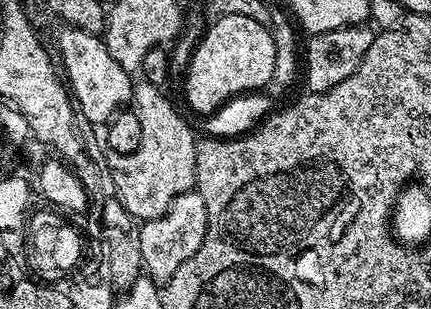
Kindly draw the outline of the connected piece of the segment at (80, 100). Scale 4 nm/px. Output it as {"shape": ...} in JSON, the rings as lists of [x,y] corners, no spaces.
{"shape":[[[61,27],[57,33],[57,49],[61,52],[61,63],[59,65],[65,68],[63,72],[64,80],[67,82],[67,89],[71,94],[72,100],[75,102],[76,108],[90,121],[93,125],[104,126],[113,120],[113,116],[117,112],[124,110],[126,106],[132,102],[133,87],[135,84],[130,70],[119,67],[119,63],[115,63],[115,59],[111,59],[111,55],[105,49],[105,42],[98,34],[87,33],[82,29],[70,29]]]}

